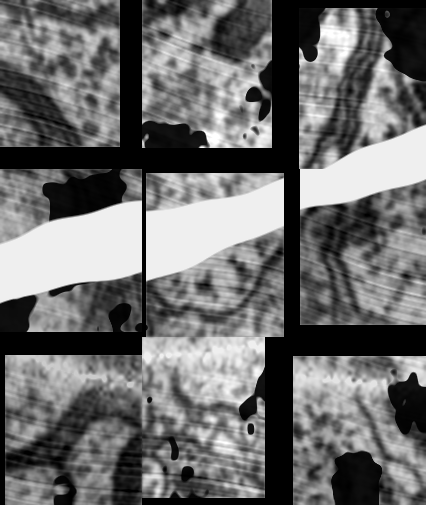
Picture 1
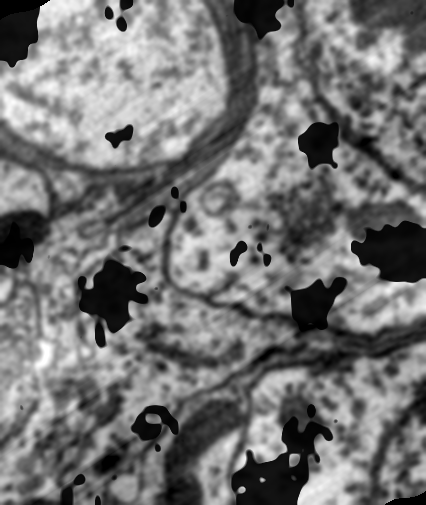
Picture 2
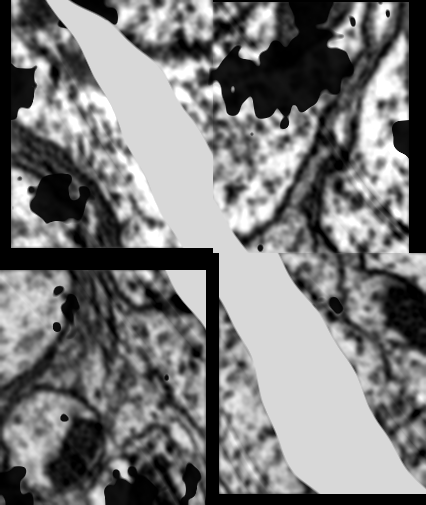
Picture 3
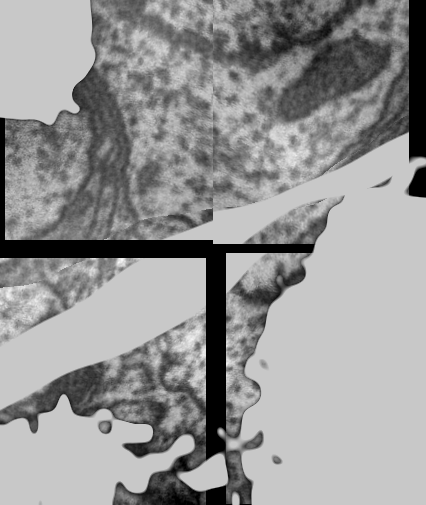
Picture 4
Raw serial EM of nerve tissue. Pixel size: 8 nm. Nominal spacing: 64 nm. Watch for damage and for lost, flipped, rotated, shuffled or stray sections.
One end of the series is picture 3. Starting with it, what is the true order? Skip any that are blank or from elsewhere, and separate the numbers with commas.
3, 4, 1, 2

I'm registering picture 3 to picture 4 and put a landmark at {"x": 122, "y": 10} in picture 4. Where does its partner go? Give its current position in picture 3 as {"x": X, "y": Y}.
{"x": 65, "y": 74}

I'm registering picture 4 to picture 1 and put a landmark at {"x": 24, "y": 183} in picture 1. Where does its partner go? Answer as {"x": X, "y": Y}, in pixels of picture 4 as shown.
{"x": 54, "y": 155}

